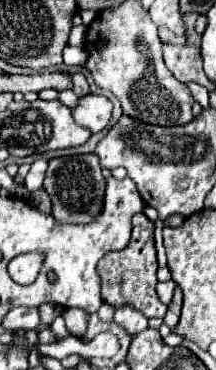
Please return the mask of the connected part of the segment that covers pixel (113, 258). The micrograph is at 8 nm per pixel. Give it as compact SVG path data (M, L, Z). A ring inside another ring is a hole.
M143 215L133 217L133 228L129 244L120 252L106 254L98 263L97 271L103 281L103 301L119 307L131 303L135 309L145 313L145 317L163 317L167 307L159 301L155 285L157 285L157 255L153 243L153 223Z

